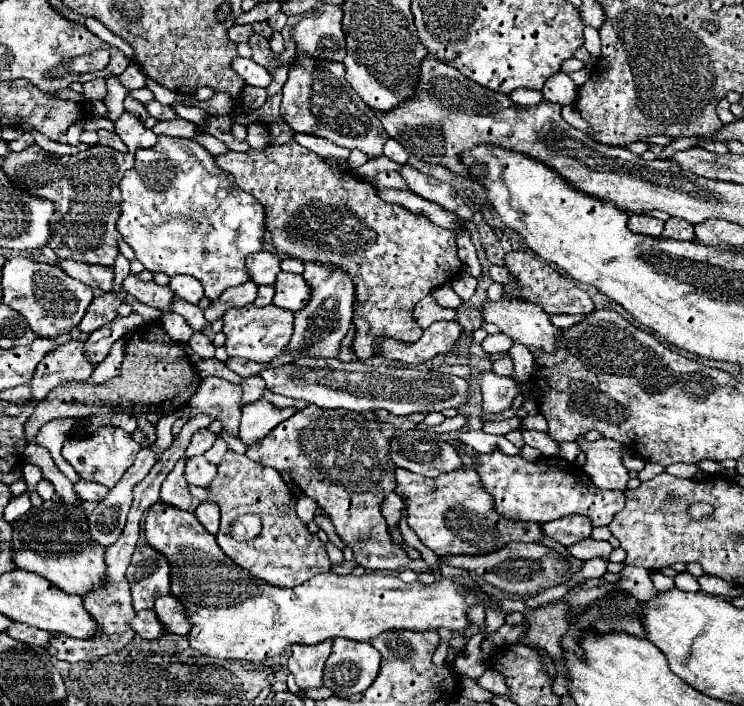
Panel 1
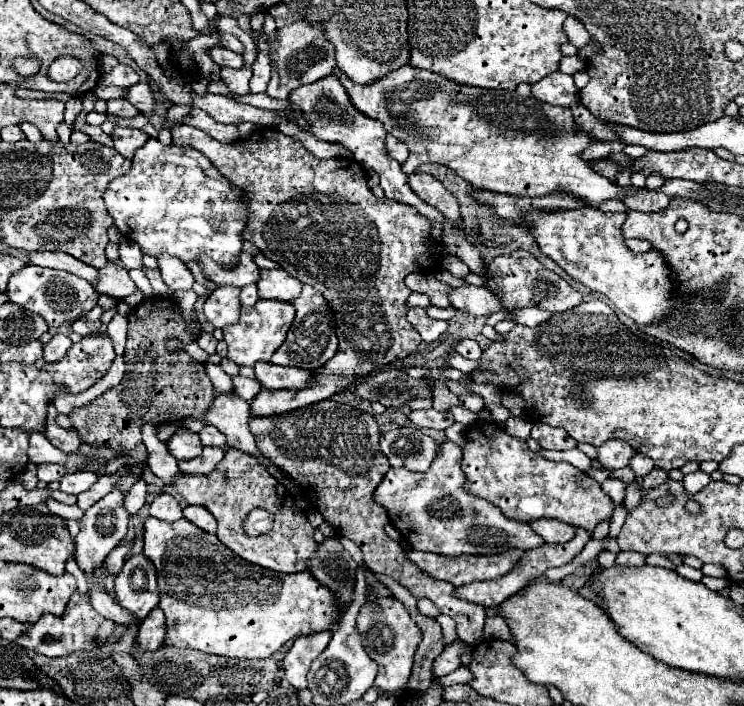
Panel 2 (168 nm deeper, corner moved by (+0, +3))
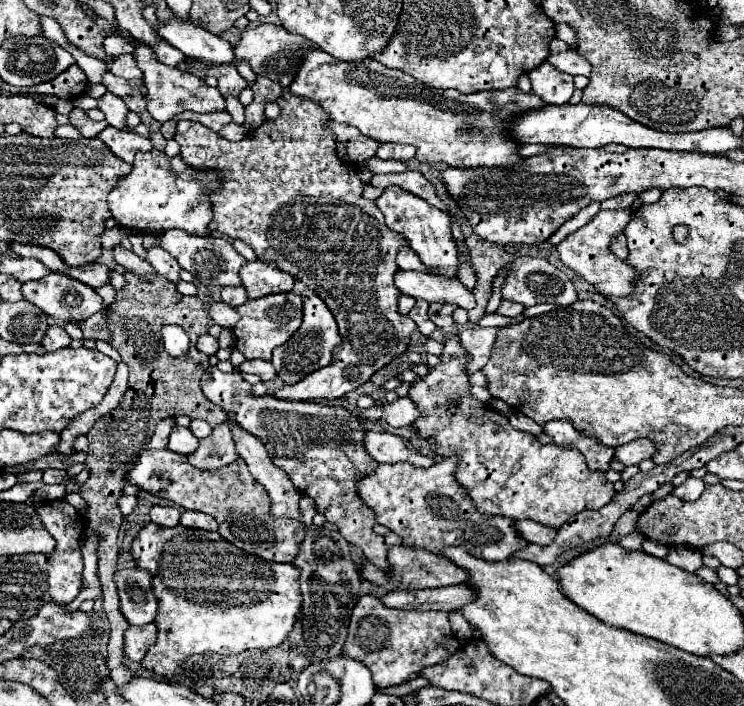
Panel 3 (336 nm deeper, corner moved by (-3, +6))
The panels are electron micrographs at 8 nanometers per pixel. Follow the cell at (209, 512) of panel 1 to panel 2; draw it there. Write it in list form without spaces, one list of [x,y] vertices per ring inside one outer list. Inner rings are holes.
[[[188,505],[184,509],[184,517],[188,521],[192,521],[194,525],[198,525],[200,529],[204,529],[208,533],[216,533],[216,519],[210,515],[210,511],[206,507],[202,507],[202,505],[196,505],[196,507]]]

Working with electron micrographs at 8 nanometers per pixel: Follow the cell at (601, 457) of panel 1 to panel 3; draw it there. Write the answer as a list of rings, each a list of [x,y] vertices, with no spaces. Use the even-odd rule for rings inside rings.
[[[637,438],[629,444],[617,446],[615,450],[615,460],[623,462],[623,464],[639,464],[641,460],[647,460],[655,454],[655,446],[649,438]]]

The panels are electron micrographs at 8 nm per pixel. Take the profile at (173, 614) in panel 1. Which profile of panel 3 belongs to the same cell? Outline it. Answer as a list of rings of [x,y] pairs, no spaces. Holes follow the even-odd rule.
[[[147,624],[147,626],[129,626],[125,632],[125,644],[123,644],[123,652],[129,660],[133,662],[141,662],[141,658],[147,654],[149,646],[155,642],[157,638],[157,628],[155,624]]]

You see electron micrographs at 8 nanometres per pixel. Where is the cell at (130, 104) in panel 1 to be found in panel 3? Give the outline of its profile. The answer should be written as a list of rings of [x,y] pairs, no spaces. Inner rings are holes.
[[[107,92],[99,98],[97,108],[105,114],[105,120],[107,120],[109,126],[113,126],[113,128],[123,128],[125,126],[125,116],[127,116],[129,110],[127,110],[123,98],[117,98],[111,92]]]

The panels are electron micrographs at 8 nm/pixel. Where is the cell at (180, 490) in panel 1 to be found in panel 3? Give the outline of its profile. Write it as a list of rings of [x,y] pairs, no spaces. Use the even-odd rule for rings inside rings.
[[[153,506],[149,512],[151,522],[159,524],[159,526],[177,526],[179,524],[179,508],[173,506]]]

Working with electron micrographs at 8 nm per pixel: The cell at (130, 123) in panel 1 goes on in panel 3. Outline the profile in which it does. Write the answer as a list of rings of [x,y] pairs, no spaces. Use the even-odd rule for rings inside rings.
[[[105,128],[103,132],[99,132],[97,138],[101,138],[117,158],[129,164],[133,164],[135,152],[149,152],[153,148],[149,138],[143,138],[135,132],[123,132],[117,128]]]

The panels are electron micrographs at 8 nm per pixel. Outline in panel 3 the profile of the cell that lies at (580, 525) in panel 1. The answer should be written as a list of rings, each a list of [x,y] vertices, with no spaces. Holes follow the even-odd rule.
[[[529,520],[515,522],[515,530],[517,530],[517,534],[521,534],[523,540],[527,540],[529,544],[539,544],[539,546],[551,544],[555,534],[557,534],[557,530],[541,526],[537,522],[529,522]]]

